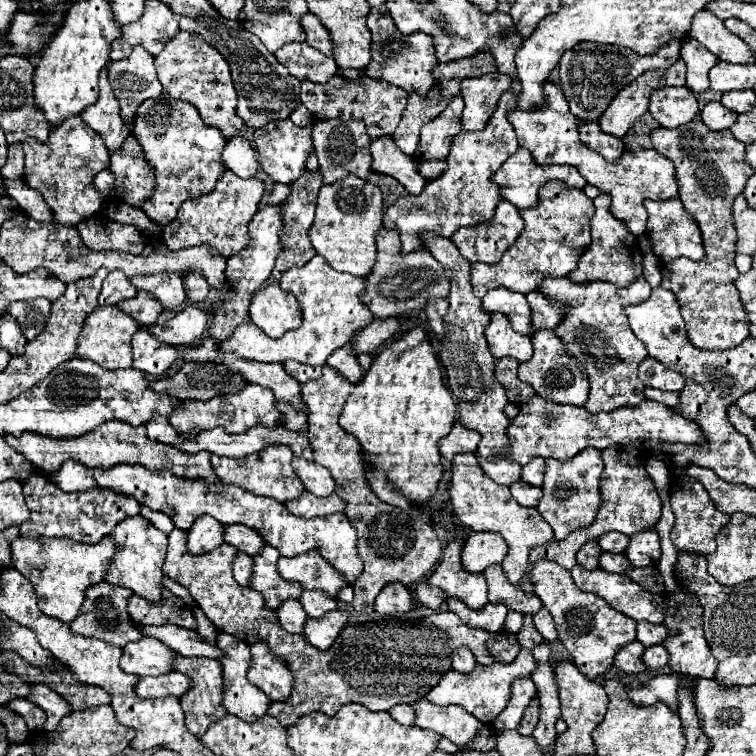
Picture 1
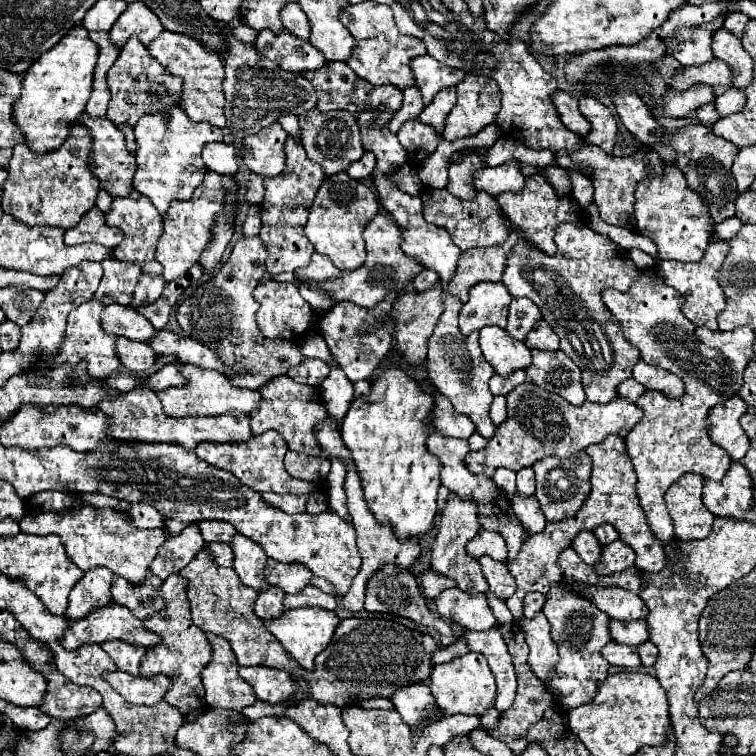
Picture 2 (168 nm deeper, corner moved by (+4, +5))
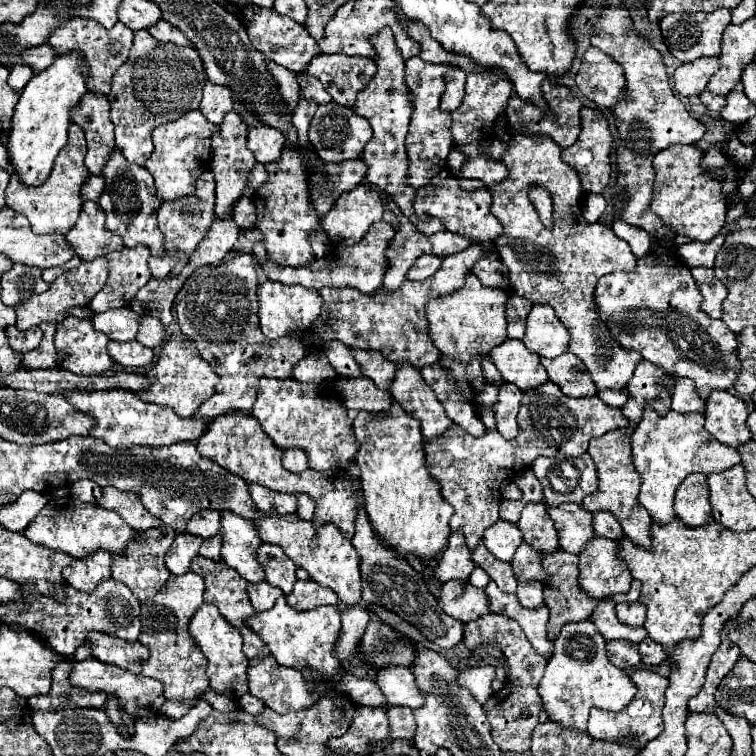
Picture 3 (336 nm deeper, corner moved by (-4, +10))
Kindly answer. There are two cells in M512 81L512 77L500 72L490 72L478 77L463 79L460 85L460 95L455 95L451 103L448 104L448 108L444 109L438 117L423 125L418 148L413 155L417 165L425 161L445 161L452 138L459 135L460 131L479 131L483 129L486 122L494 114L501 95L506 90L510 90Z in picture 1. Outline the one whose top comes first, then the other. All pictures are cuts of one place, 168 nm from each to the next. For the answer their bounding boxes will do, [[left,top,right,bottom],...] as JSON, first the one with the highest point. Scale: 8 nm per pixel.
[[460,72,512,131],[413,95,462,165]]

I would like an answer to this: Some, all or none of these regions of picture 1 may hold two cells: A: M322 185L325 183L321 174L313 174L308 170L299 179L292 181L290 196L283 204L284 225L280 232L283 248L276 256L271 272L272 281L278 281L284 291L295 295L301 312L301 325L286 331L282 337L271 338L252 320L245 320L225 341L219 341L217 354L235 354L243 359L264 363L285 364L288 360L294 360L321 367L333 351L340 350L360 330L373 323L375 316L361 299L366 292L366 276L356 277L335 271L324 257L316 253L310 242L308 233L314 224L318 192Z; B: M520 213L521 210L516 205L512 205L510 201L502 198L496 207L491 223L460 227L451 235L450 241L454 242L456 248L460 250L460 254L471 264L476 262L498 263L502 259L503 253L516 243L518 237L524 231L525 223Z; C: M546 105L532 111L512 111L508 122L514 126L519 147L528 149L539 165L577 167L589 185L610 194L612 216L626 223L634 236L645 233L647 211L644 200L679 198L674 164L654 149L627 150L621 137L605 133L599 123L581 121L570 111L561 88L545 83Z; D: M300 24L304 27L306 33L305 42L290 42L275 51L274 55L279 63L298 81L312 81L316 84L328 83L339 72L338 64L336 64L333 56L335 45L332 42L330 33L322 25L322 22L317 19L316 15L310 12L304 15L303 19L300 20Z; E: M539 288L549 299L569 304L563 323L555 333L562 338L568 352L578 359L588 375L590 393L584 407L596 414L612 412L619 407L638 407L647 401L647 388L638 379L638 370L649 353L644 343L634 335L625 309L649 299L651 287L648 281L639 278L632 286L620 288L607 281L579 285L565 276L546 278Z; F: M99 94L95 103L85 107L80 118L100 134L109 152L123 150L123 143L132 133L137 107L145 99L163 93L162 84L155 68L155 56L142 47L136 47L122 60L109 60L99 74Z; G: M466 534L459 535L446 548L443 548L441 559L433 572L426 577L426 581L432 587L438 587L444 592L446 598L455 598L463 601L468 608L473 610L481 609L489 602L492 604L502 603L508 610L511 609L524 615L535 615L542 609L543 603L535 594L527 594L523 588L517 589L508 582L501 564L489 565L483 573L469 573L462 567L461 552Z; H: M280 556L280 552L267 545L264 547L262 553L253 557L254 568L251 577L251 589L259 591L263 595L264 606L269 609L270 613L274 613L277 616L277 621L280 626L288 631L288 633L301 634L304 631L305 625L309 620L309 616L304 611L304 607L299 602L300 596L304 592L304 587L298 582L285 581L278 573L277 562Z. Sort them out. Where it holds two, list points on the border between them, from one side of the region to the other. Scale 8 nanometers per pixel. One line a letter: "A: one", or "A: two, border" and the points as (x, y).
A: two, border (317, 254), (300, 266), (294, 265), (290, 267), (277, 280)
B: one
C: two, border (581, 121), (578, 124), (579, 140), (608, 162), (615, 162), (625, 148)
D: two, border (305, 42), (307, 41), (317, 50), (332, 56)
E: one
F: two, border (107, 66), (106, 77), (117, 101), (121, 117), (131, 125)
G: two, border (483, 573), (487, 587), (486, 595), (489, 601)
H: two, border (298, 600), (288, 598), (273, 612)

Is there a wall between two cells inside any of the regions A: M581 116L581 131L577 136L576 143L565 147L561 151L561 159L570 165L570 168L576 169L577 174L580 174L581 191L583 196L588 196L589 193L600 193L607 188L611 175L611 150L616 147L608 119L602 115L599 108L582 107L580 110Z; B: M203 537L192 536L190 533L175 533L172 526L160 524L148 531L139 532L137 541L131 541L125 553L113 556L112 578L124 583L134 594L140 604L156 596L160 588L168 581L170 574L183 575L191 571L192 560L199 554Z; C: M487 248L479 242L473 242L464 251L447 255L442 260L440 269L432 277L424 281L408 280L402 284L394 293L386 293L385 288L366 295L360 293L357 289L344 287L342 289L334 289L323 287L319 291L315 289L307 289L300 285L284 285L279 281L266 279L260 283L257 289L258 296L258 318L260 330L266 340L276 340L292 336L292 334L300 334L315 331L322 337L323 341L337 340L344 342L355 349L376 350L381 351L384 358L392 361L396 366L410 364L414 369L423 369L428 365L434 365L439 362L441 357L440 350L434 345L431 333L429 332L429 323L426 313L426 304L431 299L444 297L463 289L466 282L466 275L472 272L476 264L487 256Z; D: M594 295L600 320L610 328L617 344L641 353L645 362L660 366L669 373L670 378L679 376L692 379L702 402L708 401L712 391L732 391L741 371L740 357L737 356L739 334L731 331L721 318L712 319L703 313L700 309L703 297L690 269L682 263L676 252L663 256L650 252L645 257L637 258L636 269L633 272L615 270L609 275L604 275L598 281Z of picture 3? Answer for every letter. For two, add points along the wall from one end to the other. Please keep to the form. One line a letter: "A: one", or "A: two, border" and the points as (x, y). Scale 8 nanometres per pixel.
A: one
B: two, border (177, 534), (168, 545), (163, 559), (163, 563), (170, 573)
C: two, border (319, 291), (322, 301), (321, 311), (313, 323), (313, 330)
D: one

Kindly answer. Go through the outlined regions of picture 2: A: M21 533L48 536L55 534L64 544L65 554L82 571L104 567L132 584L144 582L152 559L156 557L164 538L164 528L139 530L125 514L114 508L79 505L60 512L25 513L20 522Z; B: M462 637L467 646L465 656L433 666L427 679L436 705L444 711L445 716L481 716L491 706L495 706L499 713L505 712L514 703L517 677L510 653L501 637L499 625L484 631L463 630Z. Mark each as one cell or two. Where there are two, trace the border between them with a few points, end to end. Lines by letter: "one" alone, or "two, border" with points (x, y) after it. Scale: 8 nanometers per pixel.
A: one
B: two, border (467, 652), (480, 653), (487, 661), (494, 679), (496, 691), (495, 705)

